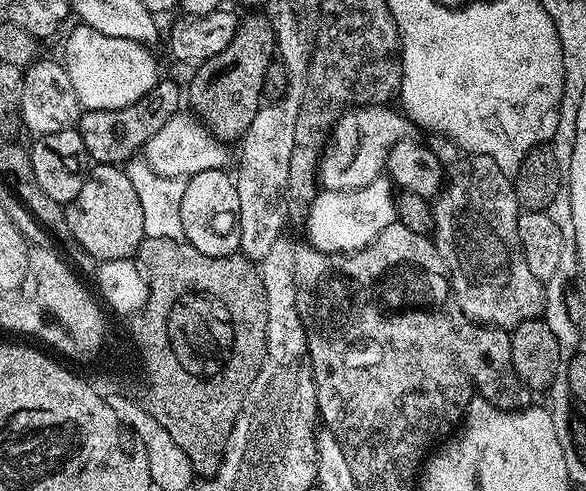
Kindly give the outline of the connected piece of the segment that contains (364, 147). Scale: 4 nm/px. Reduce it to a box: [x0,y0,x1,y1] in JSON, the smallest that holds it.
[317,105,413,191]

